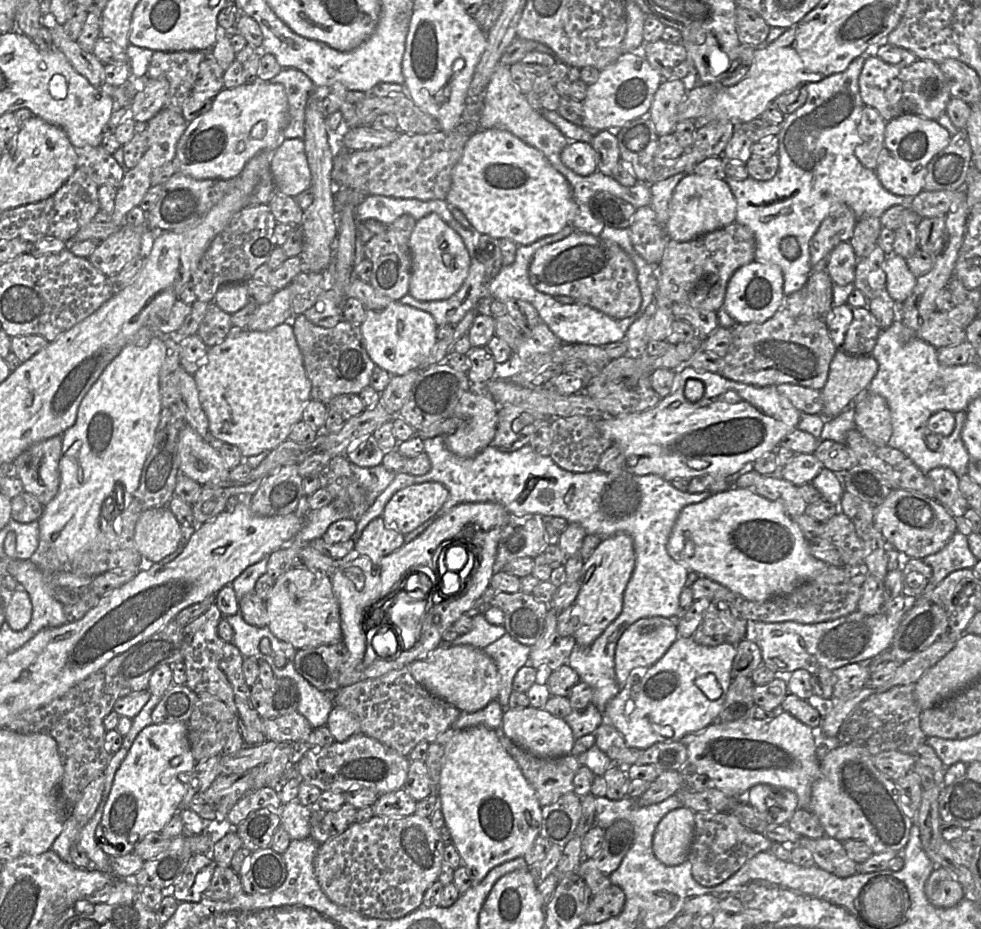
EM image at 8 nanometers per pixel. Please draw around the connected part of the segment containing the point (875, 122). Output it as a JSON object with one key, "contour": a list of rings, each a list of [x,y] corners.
{"contour":[[[865,106],[858,125],[858,145],[855,154],[866,168],[875,171],[878,157],[884,145],[887,122],[877,110]]]}

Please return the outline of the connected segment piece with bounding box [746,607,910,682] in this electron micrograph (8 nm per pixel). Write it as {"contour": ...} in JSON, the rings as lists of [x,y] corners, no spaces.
{"contour":[[[910,609],[886,616],[883,612],[865,615],[859,610],[836,620],[801,624],[796,622],[764,623],[748,621],[747,636],[761,650],[763,665],[775,673],[776,678],[788,681],[793,671],[803,669],[810,674],[821,668],[836,670],[843,666],[869,662],[888,651],[898,627]]]}

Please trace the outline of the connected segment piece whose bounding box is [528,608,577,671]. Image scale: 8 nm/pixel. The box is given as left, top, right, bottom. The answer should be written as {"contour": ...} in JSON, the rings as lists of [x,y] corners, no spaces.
{"contour":[[[549,608],[545,618],[544,632],[530,649],[530,664],[537,670],[555,671],[568,662],[577,645],[574,635],[561,636],[557,627],[558,612]]]}

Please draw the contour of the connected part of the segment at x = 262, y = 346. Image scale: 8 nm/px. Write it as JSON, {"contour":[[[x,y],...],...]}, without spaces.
{"contour":[[[282,323],[268,331],[249,331],[247,329],[234,329],[220,344],[209,348],[207,357],[201,367],[194,374],[199,391],[199,398],[203,410],[209,420],[209,431],[218,440],[236,445],[243,457],[251,457],[262,452],[270,452],[288,439],[292,427],[302,420],[302,413],[306,404],[311,400],[311,382],[305,371],[303,356],[297,344],[291,324]]]}

